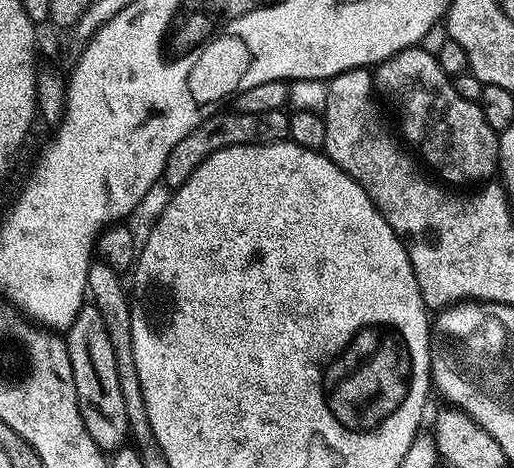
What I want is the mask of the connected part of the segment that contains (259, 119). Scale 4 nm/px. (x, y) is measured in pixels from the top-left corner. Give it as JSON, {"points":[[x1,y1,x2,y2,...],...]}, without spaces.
{"points":[[267,110,261,114,231,113,213,112,206,121,198,124,198,128,194,128,194,132,190,132,190,136,185,136,174,147,174,152,170,152,170,160,166,160,166,168,162,179,169,188,186,184,186,180,190,180,190,176,194,176,197,168,207,158,214,156,214,152,218,152,222,148,258,146,261,142,283,142,288,138,289,115,284,110]]}

